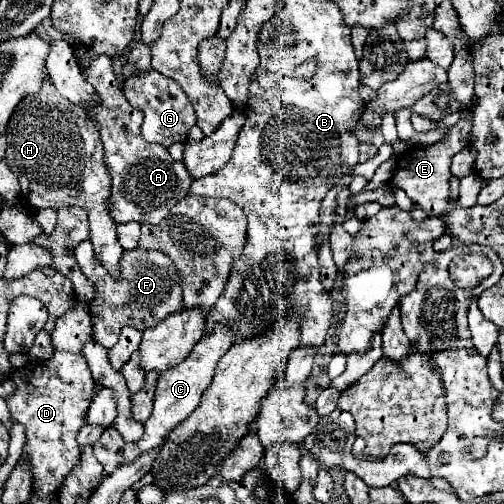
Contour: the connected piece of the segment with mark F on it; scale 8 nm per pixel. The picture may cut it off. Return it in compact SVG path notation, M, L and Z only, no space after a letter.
M83 241L75 249L75 259L81 267L81 271L95 283L97 297L91 307L93 317L93 337L103 347L111 349L117 343L119 331L125 325L131 325L139 331L145 327L153 327L159 321L163 321L167 315L181 309L181 287L179 287L179 275L171 263L171 259L165 253L159 251L145 251L145 249L133 249L125 251L121 259L121 279L115 281L109 277L103 265L95 261L93 247L89 241Z

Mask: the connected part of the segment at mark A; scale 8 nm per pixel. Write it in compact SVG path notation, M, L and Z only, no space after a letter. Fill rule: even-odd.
M97 55L85 69L83 79L95 89L99 95L99 103L95 107L81 105L91 119L95 119L101 141L105 147L105 165L111 175L111 197L109 197L109 211L113 221L125 223L125 221L151 221L159 223L161 219L167 217L169 209L179 203L181 199L187 197L191 177L185 169L183 163L175 161L167 147L159 143L147 143L141 135L141 121L143 121L143 111L131 107L127 103L127 97L123 95L123 87L117 81L113 67L111 67L111 57L107 55Z

